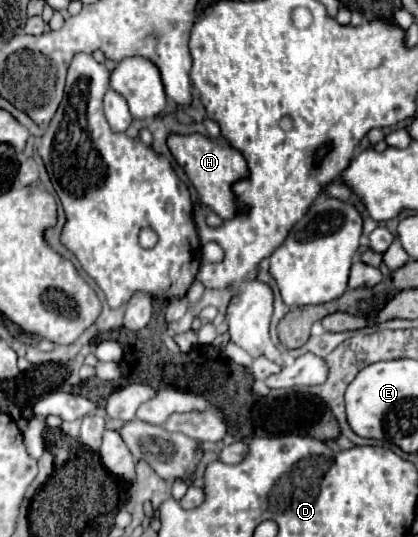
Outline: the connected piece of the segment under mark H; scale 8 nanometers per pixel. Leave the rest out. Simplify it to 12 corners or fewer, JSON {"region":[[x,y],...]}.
{"region":[[172,132],[168,148],[202,204],[236,214],[244,156],[220,140]]}

